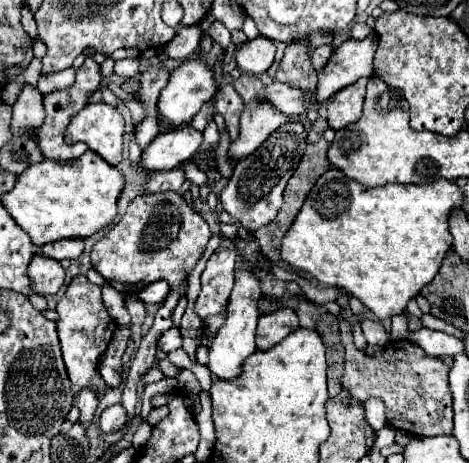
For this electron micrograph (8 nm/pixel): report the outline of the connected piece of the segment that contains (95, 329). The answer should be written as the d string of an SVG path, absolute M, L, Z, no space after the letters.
M76 276L72 278L72 282L68 284L64 296L60 298L58 306L58 336L60 336L60 344L62 344L62 358L66 364L66 372L68 378L72 382L72 392L74 392L74 400L76 394L80 390L84 390L84 386L92 386L92 390L96 390L96 396L102 398L106 384L102 380L102 376L98 374L98 362L108 346L108 342L112 340L114 330L118 328L118 324L110 318L110 314L106 312L104 304L102 304L102 290L100 286L92 284L86 276Z

